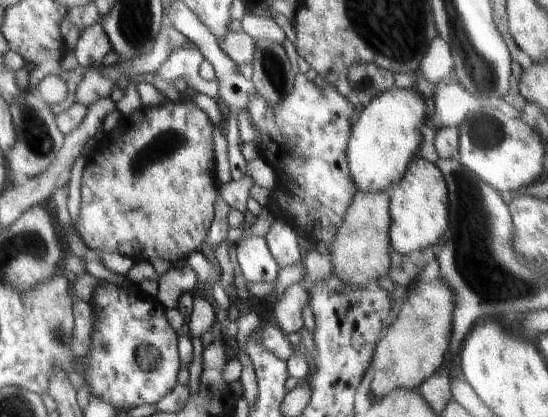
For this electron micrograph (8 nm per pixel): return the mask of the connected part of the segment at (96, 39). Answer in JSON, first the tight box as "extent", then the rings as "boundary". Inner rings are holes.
{"extent":[74,23,111,68],"boundary":[[[93,23],[81,31],[74,53],[78,63],[84,68],[100,66],[101,59],[111,50],[110,42],[102,24]]]}

